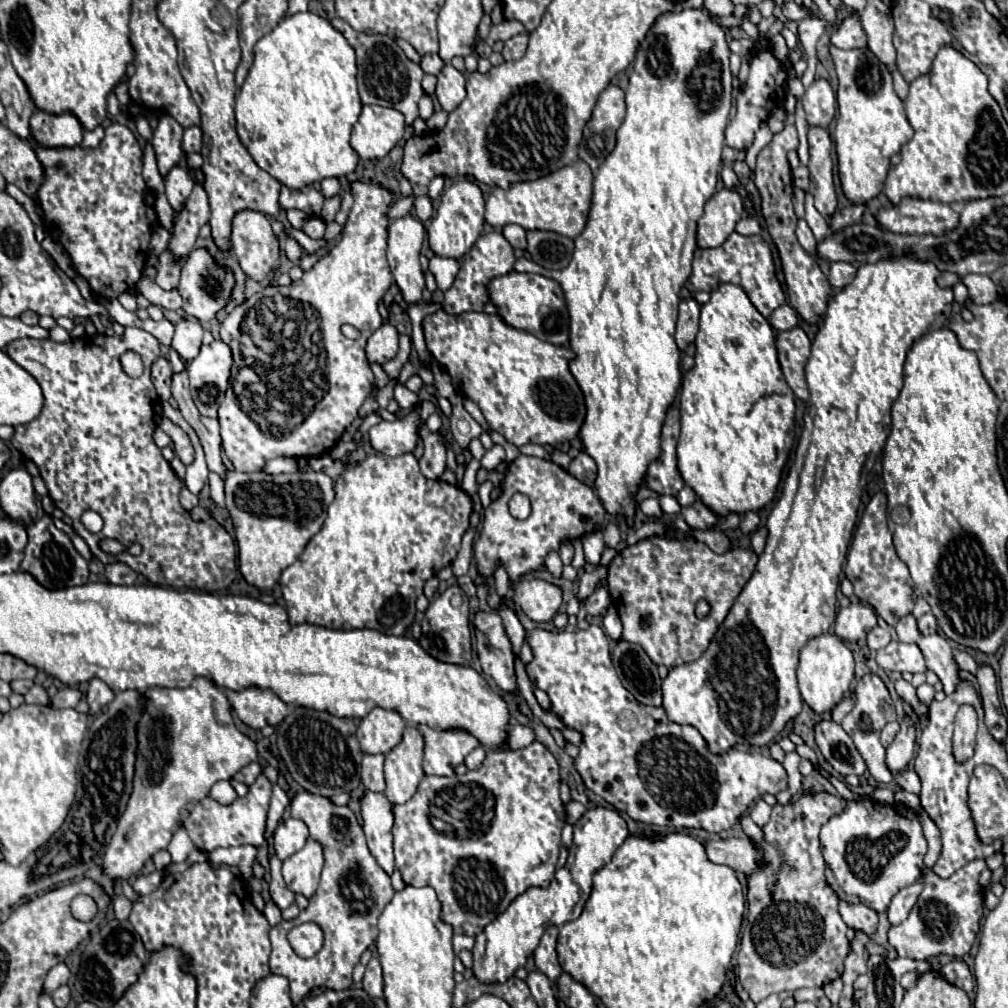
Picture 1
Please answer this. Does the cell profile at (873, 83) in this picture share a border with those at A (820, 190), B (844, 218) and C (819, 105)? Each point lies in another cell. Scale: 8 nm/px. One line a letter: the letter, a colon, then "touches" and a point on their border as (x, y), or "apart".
A: touches (831, 138)
B: touches (860, 201)
C: touches (835, 106)

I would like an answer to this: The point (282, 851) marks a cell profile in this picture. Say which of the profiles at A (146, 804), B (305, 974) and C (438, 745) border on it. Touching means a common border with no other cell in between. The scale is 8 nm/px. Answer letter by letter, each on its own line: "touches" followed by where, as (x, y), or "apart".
A: apart
B: touches (301, 820)
C: apart

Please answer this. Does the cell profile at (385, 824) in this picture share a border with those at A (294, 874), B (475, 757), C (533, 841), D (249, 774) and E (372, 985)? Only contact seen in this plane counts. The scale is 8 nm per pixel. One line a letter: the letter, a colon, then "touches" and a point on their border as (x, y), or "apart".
A: apart
B: apart
C: touches (392, 836)
D: apart
E: apart

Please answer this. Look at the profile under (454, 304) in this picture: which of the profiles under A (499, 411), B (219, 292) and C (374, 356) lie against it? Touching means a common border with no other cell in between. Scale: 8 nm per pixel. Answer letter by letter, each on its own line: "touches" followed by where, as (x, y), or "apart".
A: touches (461, 312)
B: apart
C: apart

